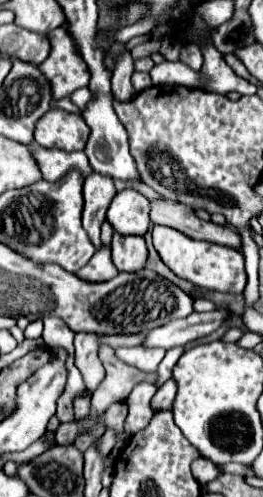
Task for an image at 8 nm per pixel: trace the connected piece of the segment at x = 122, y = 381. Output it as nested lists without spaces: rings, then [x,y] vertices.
[[[109,346],[99,348],[99,358],[107,370],[107,376],[93,394],[91,414],[99,414],[107,410],[113,402],[125,400],[139,382],[155,384],[159,378],[157,372],[143,372],[131,364],[121,362],[119,358],[115,358],[115,350]]]

